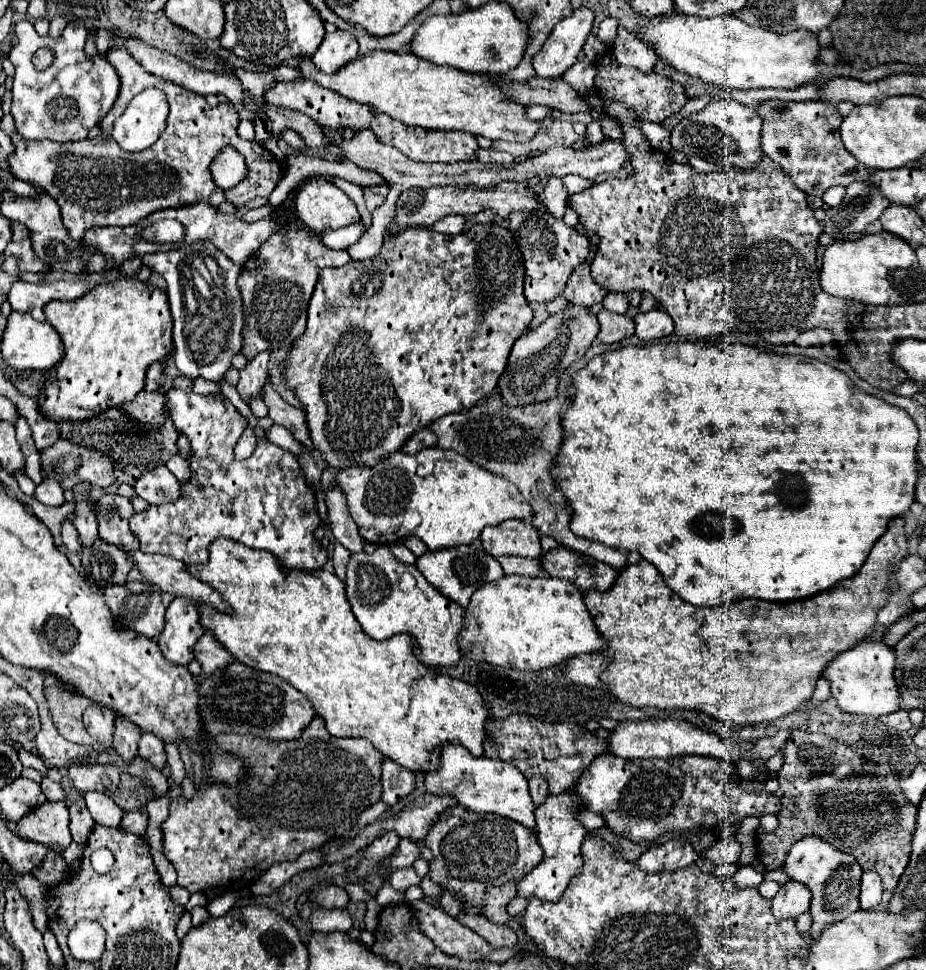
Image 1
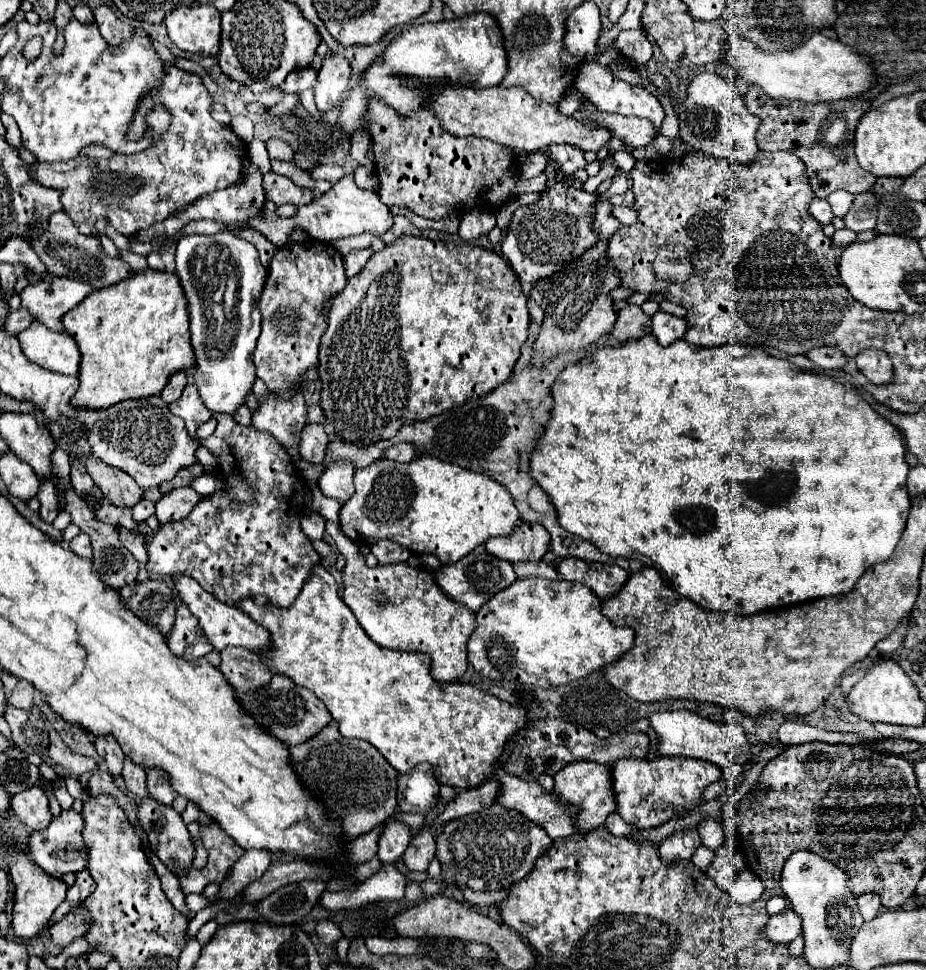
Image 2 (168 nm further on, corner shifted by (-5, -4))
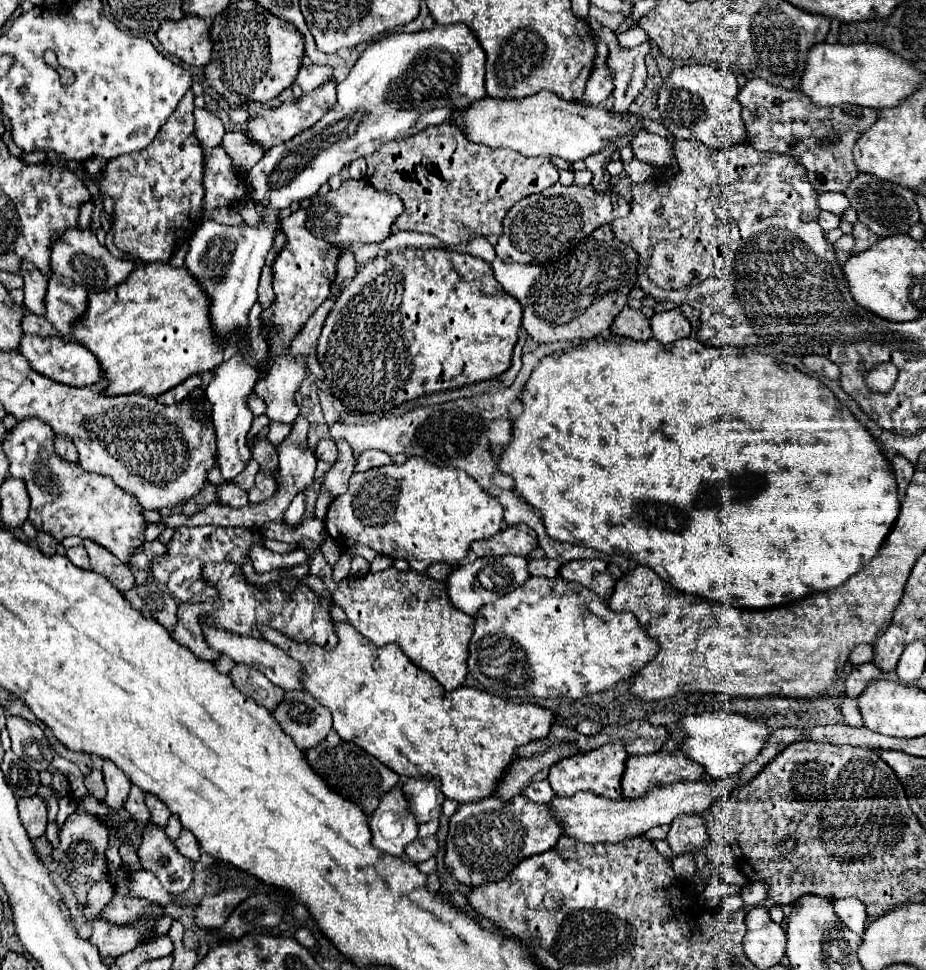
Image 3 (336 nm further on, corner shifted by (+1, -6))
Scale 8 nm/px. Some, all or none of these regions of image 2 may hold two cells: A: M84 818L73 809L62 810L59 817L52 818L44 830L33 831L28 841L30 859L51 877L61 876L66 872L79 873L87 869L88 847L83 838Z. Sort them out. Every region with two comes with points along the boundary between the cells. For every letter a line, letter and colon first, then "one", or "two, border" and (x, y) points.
A: one

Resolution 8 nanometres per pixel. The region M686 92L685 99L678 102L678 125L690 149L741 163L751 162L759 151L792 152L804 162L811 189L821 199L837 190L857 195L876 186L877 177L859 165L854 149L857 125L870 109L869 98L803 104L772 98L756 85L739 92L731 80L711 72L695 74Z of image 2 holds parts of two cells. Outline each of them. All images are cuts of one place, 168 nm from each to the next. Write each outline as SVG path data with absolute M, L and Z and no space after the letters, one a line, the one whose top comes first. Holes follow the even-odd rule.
M695 74L687 95L679 103L678 125L683 141L690 149L714 158L730 158L741 163L751 162L759 153L756 132L761 120L746 108L743 91L739 92L731 80L719 74Z
M756 85L744 88L743 95L746 108L761 120L756 132L759 150L796 154L806 166L807 177L816 198L827 199L837 190L857 195L871 191L876 186L877 177L859 165L854 149L857 125L869 111L871 99L851 97L837 102L803 104L772 98Z

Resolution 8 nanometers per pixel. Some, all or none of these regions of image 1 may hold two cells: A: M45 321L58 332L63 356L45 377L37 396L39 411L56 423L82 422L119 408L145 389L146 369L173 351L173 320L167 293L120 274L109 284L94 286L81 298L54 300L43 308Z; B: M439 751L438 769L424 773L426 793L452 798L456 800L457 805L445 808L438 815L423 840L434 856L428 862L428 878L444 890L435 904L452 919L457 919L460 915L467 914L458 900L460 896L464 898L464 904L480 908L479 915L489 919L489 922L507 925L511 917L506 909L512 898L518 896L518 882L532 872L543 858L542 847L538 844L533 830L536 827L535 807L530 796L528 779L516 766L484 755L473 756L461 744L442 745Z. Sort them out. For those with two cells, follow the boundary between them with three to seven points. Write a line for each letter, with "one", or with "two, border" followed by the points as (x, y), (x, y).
A: one
B: two, border (457, 805), (462, 805), (468, 810), (476, 812), (503, 815), (532, 829)

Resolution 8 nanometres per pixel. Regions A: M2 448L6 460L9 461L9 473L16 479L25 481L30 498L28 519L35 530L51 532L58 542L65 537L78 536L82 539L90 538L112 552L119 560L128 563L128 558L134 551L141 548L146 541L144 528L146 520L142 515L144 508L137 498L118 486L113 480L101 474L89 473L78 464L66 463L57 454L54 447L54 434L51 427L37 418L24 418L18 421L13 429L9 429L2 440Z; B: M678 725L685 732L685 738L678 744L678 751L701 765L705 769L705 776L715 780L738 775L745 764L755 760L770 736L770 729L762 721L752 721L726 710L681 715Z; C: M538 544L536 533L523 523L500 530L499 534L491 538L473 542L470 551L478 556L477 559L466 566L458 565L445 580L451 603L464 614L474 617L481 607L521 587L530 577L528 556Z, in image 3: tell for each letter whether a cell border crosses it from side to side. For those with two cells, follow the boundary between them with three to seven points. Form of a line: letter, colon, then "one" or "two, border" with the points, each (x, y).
A: one
B: one
C: two, border (478, 557), (505, 555), (508, 553), (527, 557)

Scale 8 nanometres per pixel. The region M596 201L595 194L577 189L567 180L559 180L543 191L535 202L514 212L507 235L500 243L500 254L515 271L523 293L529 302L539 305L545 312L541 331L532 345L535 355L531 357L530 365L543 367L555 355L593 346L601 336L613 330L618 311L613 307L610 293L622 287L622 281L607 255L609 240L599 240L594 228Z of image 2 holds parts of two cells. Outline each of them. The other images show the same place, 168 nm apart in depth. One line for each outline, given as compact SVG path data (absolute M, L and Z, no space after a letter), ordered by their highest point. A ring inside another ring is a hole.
M563 179L543 191L535 202L514 212L507 235L498 249L515 271L526 297L538 280L559 272L598 242L594 228L596 201L595 194L577 189Z
M598 240L581 257L569 262L559 272L541 278L531 288L529 302L543 308L545 316L539 336L532 345L535 355L531 357L530 365L543 367L555 355L593 346L601 336L613 330L618 311L613 307L610 293L622 287L622 281L619 271L610 264L608 245L609 240Z

